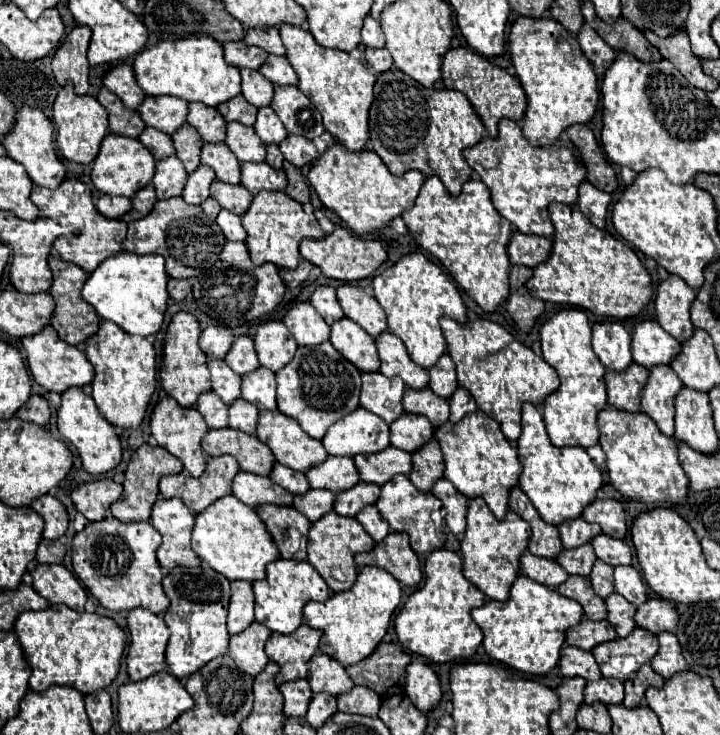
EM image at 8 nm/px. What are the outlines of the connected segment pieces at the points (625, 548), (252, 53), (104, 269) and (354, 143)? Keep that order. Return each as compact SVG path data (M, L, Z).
M605 533L597 535L597 539L591 539L591 545L595 549L595 555L605 561L607 565L629 565L631 563L631 549L623 539L613 539Z
M239 41L239 43L223 43L223 51L225 51L225 61L233 63L239 69L241 67L259 69L267 59L267 53L263 49L247 45L243 41Z
M119 251L105 259L83 285L83 299L95 307L101 319L117 323L131 335L155 335L161 329L163 313L167 307L167 279L165 259L161 255L135 255Z
M283 23L279 27L283 45L287 49L287 59L299 77L299 89L313 101L313 105L323 115L325 129L343 143L349 151L361 151L367 143L367 117L369 105L373 101L373 83L375 75L365 63L353 59L345 51L321 47L313 35L301 27Z

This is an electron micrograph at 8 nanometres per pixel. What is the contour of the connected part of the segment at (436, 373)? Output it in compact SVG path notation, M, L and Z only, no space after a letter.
M447 353L429 369L429 387L443 399L449 399L457 389L455 365Z

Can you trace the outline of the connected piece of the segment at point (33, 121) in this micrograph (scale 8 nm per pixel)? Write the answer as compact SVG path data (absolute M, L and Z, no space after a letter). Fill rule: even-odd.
M21 107L15 113L15 125L11 127L11 131L1 139L7 155L21 163L27 171L27 175L31 177L31 181L39 187L49 187L55 189L59 187L59 183L65 179L65 165L59 161L55 145L53 145L53 123L43 115L41 109L35 107Z

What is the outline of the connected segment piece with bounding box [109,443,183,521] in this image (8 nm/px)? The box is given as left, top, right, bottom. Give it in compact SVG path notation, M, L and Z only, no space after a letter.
M141 445L129 465L127 465L127 471L125 471L125 481L123 481L123 495L119 501L111 503L109 511L113 517L121 519L121 521L147 521L149 515L151 515L151 507L155 503L155 499L159 497L159 489L157 489L157 483L163 475L171 475L171 473L181 473L183 471L183 465L177 457L173 457L167 449L163 447L151 447L151 445Z

